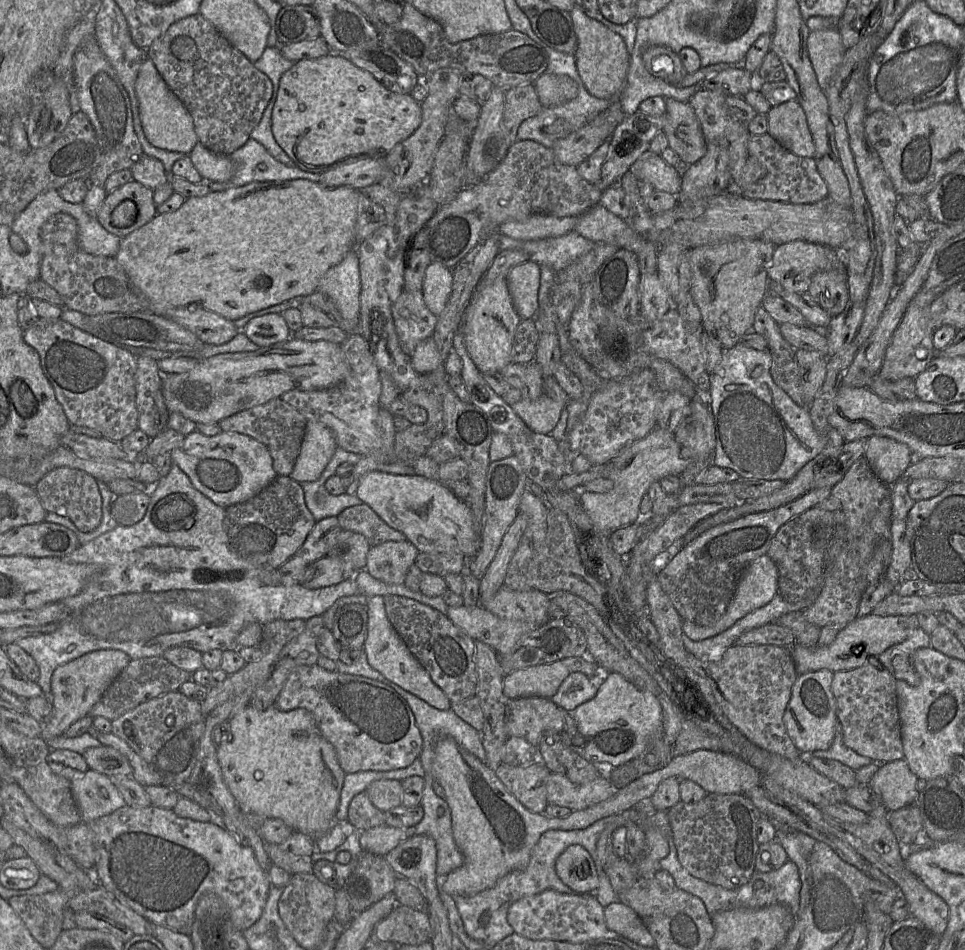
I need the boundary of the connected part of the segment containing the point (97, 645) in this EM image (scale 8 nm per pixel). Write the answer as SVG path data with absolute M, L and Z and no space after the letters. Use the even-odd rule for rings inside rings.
M172 463L169 473L160 477L151 488L149 505L141 521L132 526L117 525L113 530L82 544L72 554L61 557L69 562L95 564L97 573L78 594L59 601L67 606L69 615L54 632L22 638L16 642L39 666L37 684L46 696L51 698L51 680L57 667L92 651L121 650L131 660L135 660L162 657L167 649L175 646L189 647L201 653L213 649L238 650L236 638L247 624L256 622L265 625L279 619L308 620L322 615L339 598L358 594L354 577L332 586L309 589L303 584L281 584L278 569L253 567L229 548L224 529L225 511L225 508L198 491L178 465ZM171 494L185 495L186 501L193 506L192 519L181 530L167 530L152 521L155 505Z

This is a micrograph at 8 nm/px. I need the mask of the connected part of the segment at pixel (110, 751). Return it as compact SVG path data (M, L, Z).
M101 745L89 748L83 753L83 757L89 769L108 777L115 775L131 777L133 774L129 760L110 746Z

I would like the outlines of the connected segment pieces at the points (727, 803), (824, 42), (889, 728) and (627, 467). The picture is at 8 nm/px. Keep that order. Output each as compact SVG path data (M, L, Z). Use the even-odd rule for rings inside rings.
M707 793L695 803L679 801L666 811L678 860L693 877L726 889L747 883L755 870L759 843L756 825L762 814L744 794Z
M838 29L810 31L807 47L818 84L825 91L847 49L842 43Z
M878 659L848 671L834 672L831 690L845 746L862 756L886 762L904 758L897 709L896 678Z
M655 427L645 437L623 448L605 464L606 477L614 483L612 490L607 493L580 490L578 494L579 502L590 518L594 532L609 535L621 527L638 523L642 519L640 503L650 485L666 476L680 476L692 463L692 459L685 458L681 450L673 432Z

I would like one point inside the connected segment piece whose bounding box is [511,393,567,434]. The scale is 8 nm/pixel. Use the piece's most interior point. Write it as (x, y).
(541, 415)

